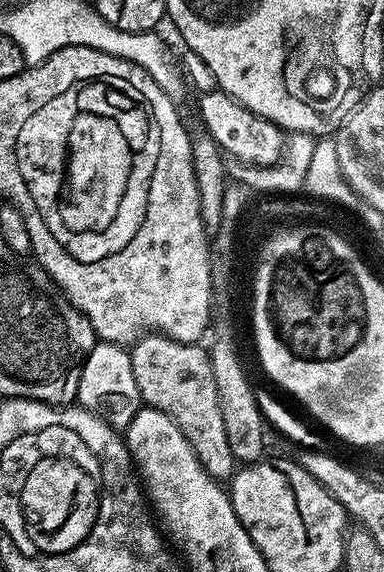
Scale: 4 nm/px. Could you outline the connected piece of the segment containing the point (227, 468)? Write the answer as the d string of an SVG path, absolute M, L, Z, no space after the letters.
M148 332L130 347L133 380L137 380L139 401L143 406L165 412L189 440L197 460L216 480L230 480L237 463L225 437L225 423L221 421L221 404L217 404L217 380L213 380L211 355L202 345L178 342L163 334Z

